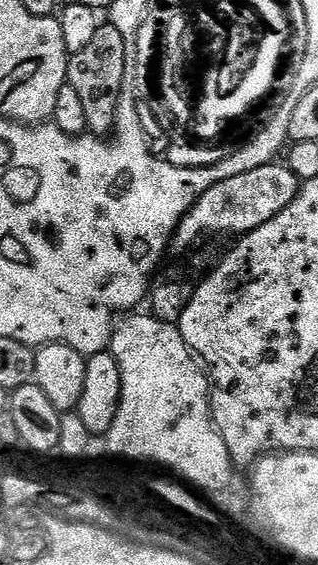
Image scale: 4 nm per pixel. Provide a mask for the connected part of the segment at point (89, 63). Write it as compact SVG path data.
M107 21L101 22L98 33L94 33L92 40L69 58L67 86L77 91L82 100L82 109L86 109L88 131L93 136L107 136L115 128L116 106L125 68L126 43L122 33L118 33L118 29L114 29L114 25Z

